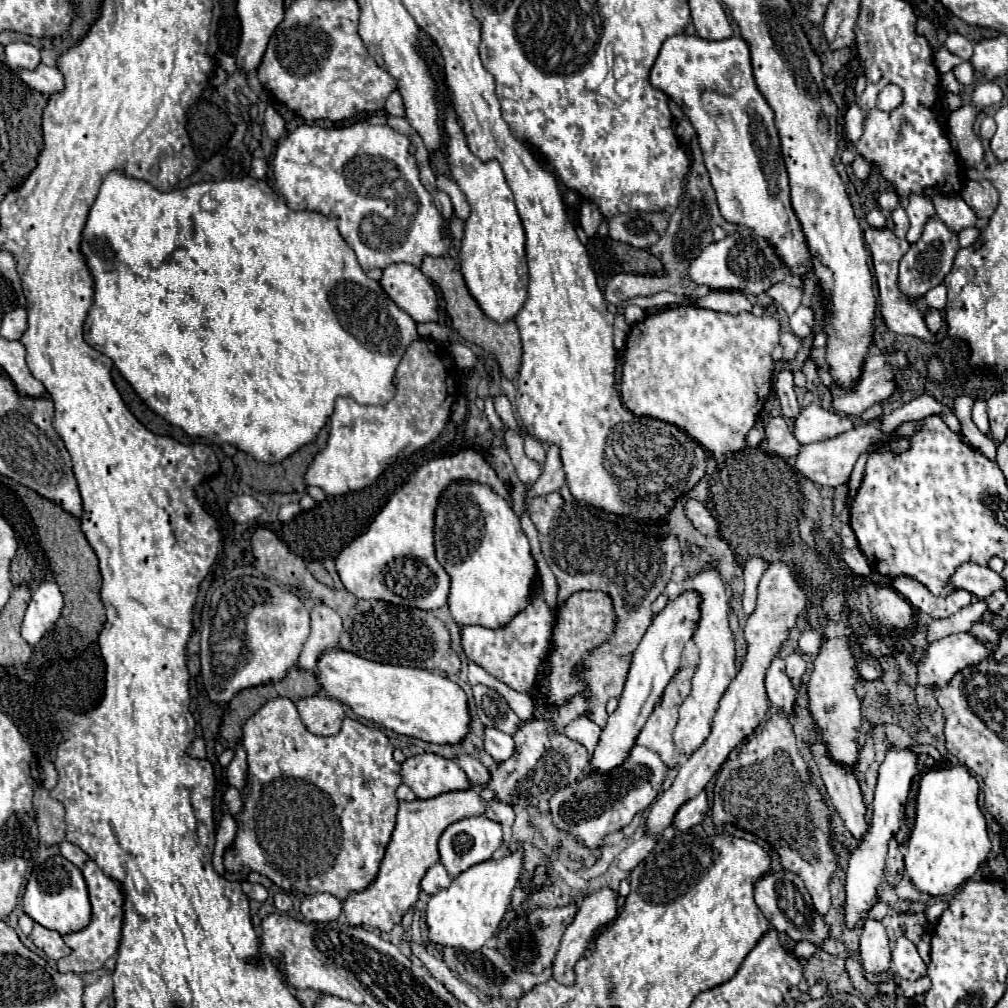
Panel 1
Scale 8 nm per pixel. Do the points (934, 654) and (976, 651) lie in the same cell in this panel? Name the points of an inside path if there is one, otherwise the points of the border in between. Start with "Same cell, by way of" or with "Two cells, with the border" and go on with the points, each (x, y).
Same cell, by way of (956, 655)

